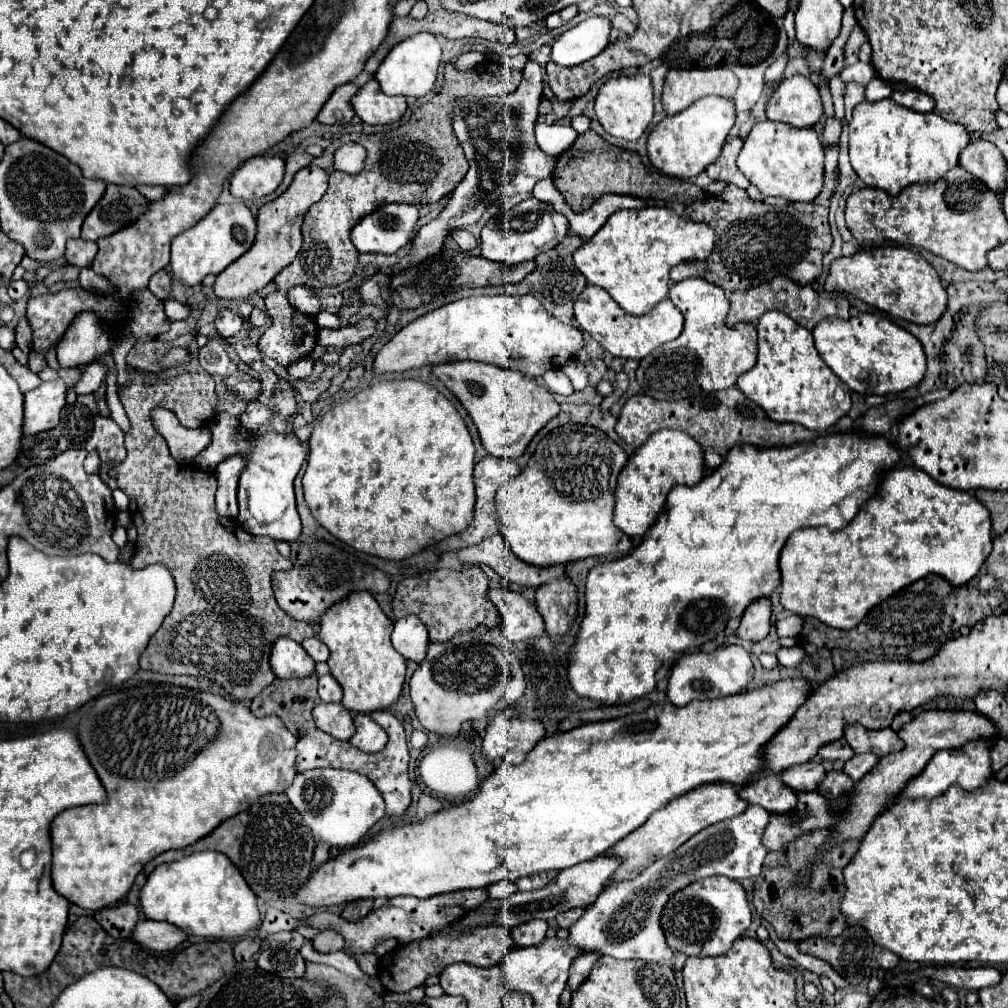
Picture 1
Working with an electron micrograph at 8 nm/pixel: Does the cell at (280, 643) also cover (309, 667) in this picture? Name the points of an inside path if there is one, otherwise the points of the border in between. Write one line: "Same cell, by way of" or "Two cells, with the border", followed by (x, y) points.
Same cell, by way of (293, 663)

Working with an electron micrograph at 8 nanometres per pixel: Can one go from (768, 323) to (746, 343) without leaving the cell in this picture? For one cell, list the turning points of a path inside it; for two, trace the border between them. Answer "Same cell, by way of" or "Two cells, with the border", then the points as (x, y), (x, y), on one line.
Two cells, with the border (737, 385), (739, 376), (751, 370), (757, 363), (758, 334), (756, 325)

